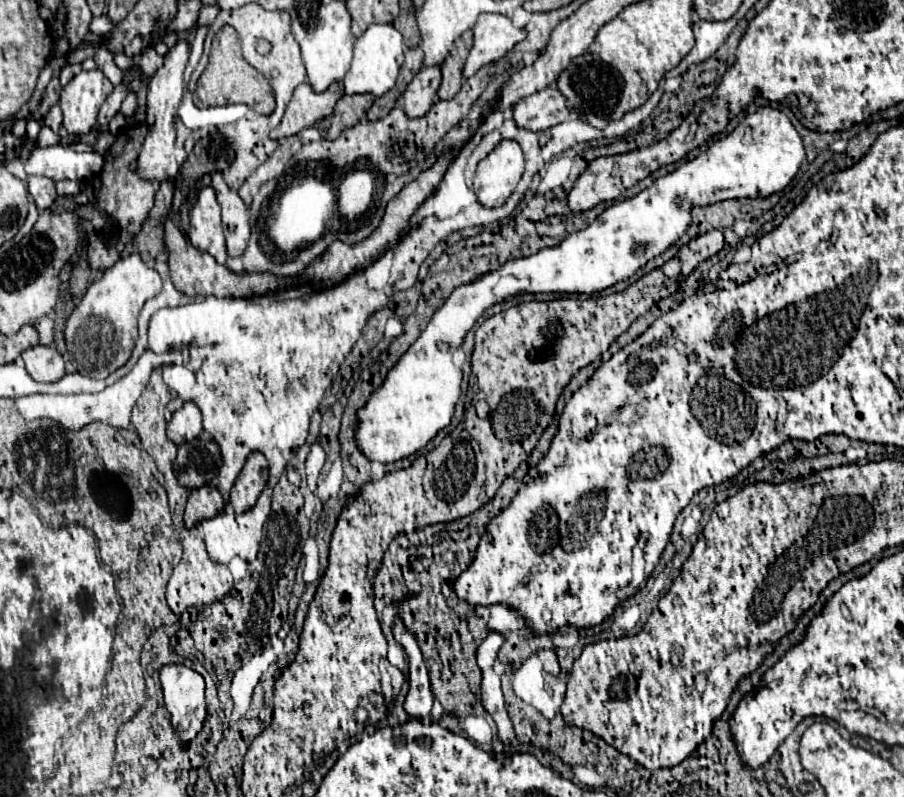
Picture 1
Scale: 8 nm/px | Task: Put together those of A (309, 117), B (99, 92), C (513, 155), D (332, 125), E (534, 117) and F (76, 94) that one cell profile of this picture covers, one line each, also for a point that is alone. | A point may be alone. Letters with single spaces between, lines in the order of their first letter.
A
B F
C
D
E

